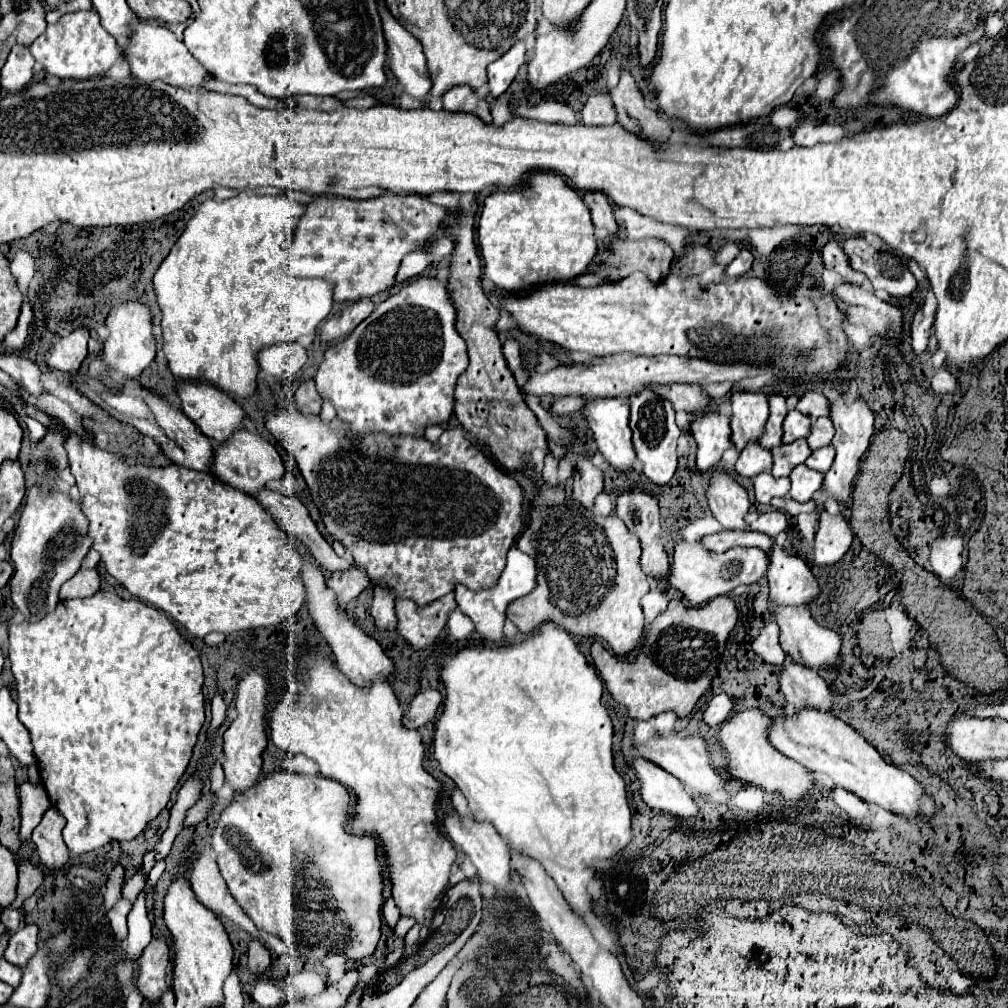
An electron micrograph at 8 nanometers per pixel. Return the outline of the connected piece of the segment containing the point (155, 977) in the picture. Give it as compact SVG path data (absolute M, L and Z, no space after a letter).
M162 936L152 938L152 942L144 948L140 958L140 978L138 990L148 1002L158 1002L166 992L166 966L170 962L170 948Z

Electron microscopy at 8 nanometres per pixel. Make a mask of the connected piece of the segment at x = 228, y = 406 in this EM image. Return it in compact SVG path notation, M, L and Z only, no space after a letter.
M182 382L176 384L176 394L180 398L182 404L182 412L202 430L204 436L208 436L212 442L220 444L224 440L228 440L228 436L236 430L242 428L242 420L244 420L244 410L222 390L204 384L204 382Z

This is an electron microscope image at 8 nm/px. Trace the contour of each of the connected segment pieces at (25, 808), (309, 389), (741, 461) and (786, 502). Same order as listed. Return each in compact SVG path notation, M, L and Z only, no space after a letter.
M26 780L18 786L18 796L20 796L20 816L22 816L20 840L22 840L22 844L30 844L30 834L32 834L34 826L42 820L44 812L52 804L50 804L50 798L46 796L44 786L32 784L30 780Z
M304 382L296 392L296 408L306 414L320 414L322 398L316 392L314 382Z
M758 442L746 444L746 448L740 452L740 458L736 462L736 472L746 478L754 478L760 472L766 472L772 468L772 454L770 450L762 448Z
M784 496L784 498L772 498L770 504L774 508L778 508L778 510L790 514L790 516L798 516L802 512L814 512L814 508L816 508L814 500L810 500L810 502L796 502L796 500L788 498L788 496Z

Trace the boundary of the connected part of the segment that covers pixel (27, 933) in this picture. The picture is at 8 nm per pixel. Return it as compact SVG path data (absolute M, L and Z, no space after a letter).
M24 924L16 934L10 936L4 958L14 966L24 968L28 960L34 956L36 948L38 948L38 928L34 924Z

